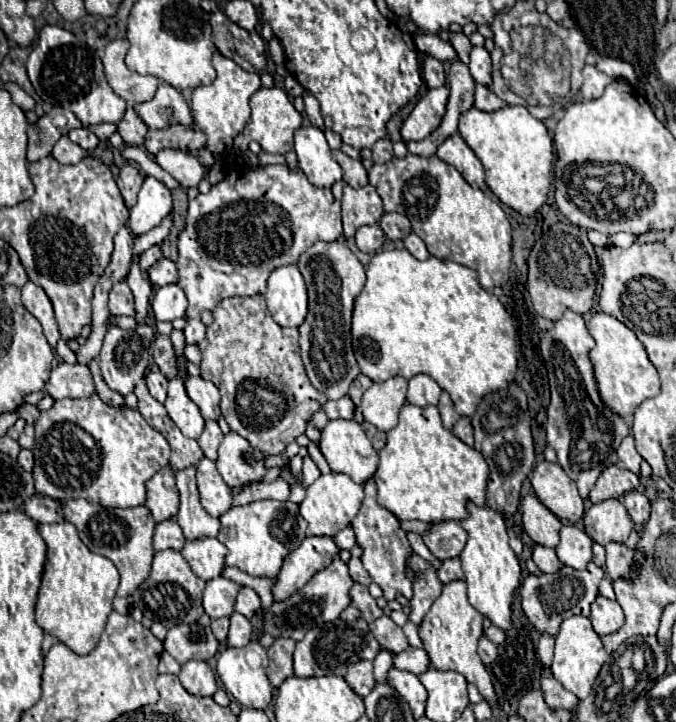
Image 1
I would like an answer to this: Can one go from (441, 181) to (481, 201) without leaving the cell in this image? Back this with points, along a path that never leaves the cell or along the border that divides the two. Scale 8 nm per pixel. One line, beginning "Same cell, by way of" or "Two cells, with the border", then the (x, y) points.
Same cell, by way of (473, 207)

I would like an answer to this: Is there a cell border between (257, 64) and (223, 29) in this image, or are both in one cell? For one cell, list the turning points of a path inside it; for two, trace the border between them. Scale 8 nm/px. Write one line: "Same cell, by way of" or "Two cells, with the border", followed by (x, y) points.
Same cell, by way of (232, 40)

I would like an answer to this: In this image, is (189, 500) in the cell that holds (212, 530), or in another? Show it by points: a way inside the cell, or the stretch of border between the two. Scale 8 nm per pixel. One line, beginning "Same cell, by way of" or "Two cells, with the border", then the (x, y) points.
Same cell, by way of (200, 514)

